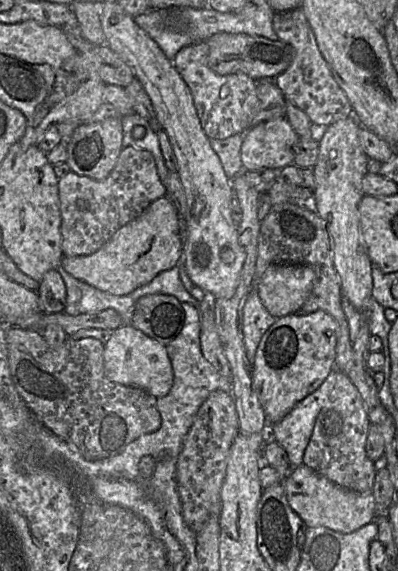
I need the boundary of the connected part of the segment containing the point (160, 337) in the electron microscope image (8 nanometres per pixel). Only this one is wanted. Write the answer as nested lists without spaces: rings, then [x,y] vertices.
[[[149,294],[136,302],[130,325],[166,346],[181,332],[183,323],[184,311],[177,298]]]

